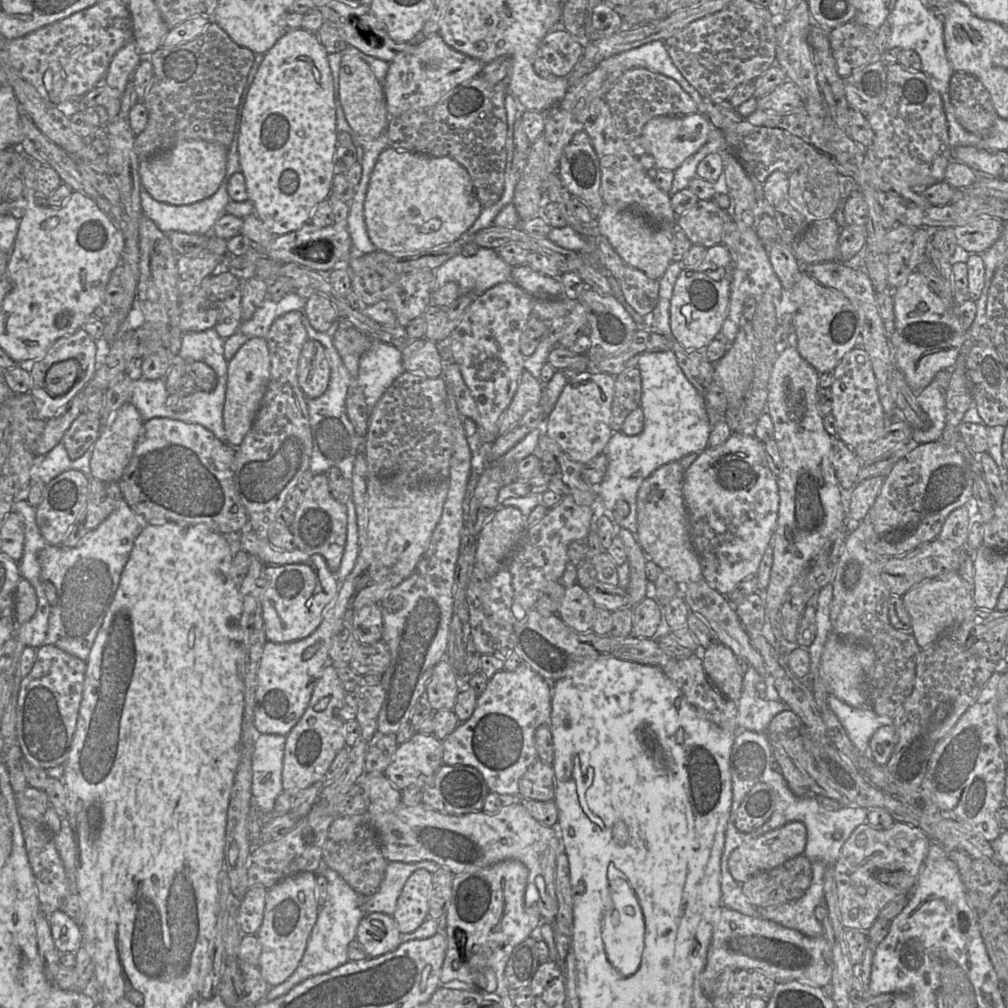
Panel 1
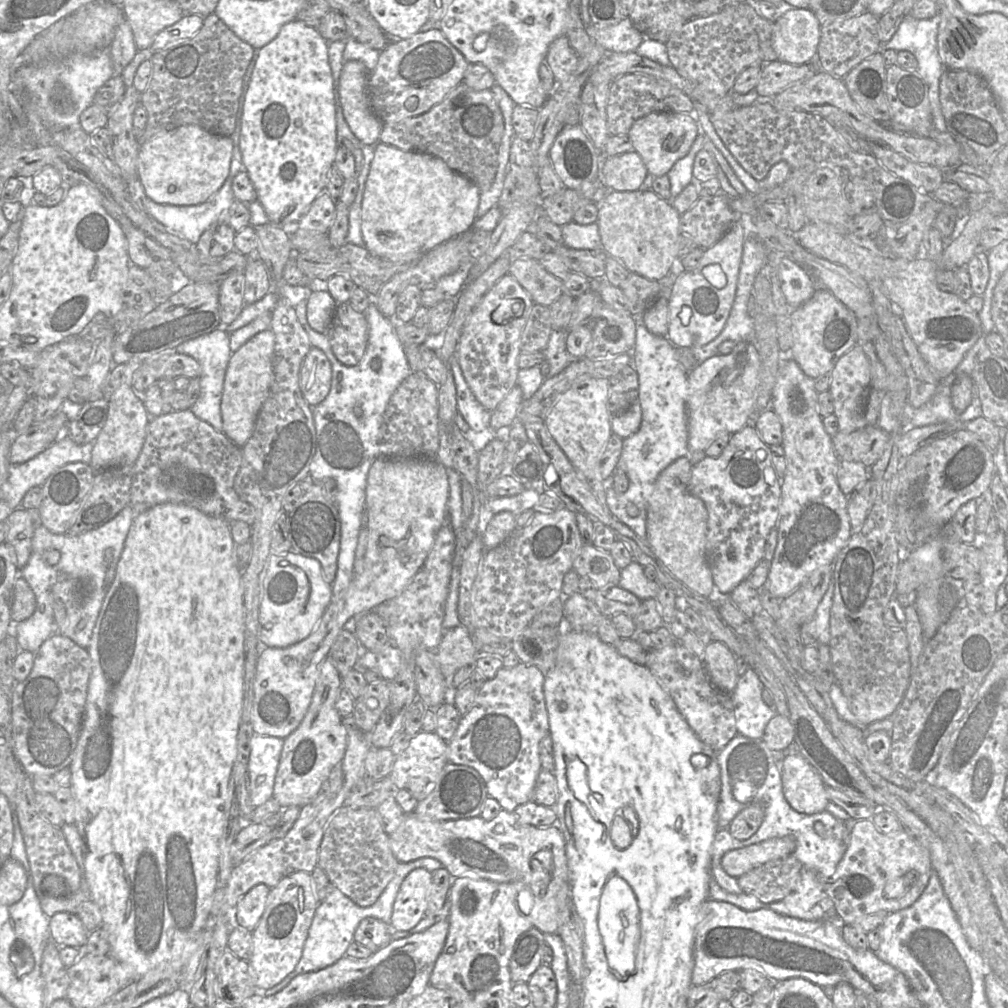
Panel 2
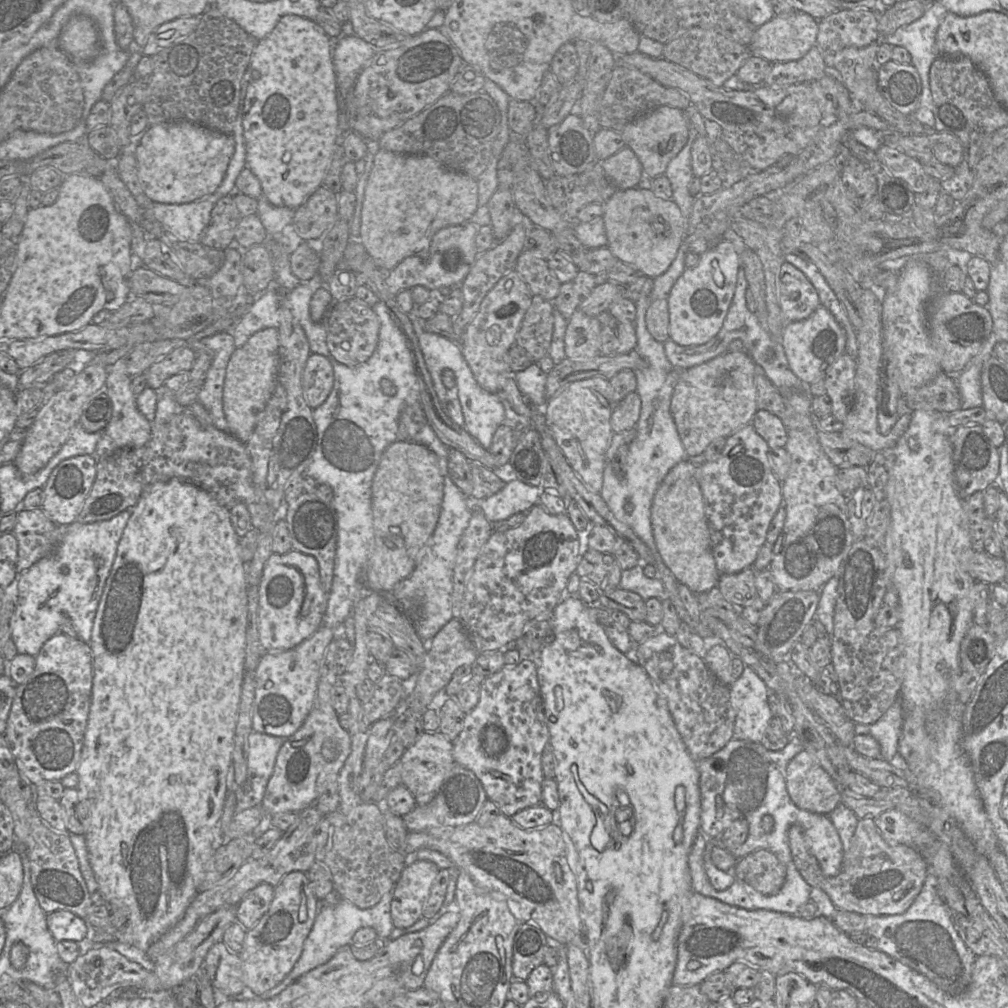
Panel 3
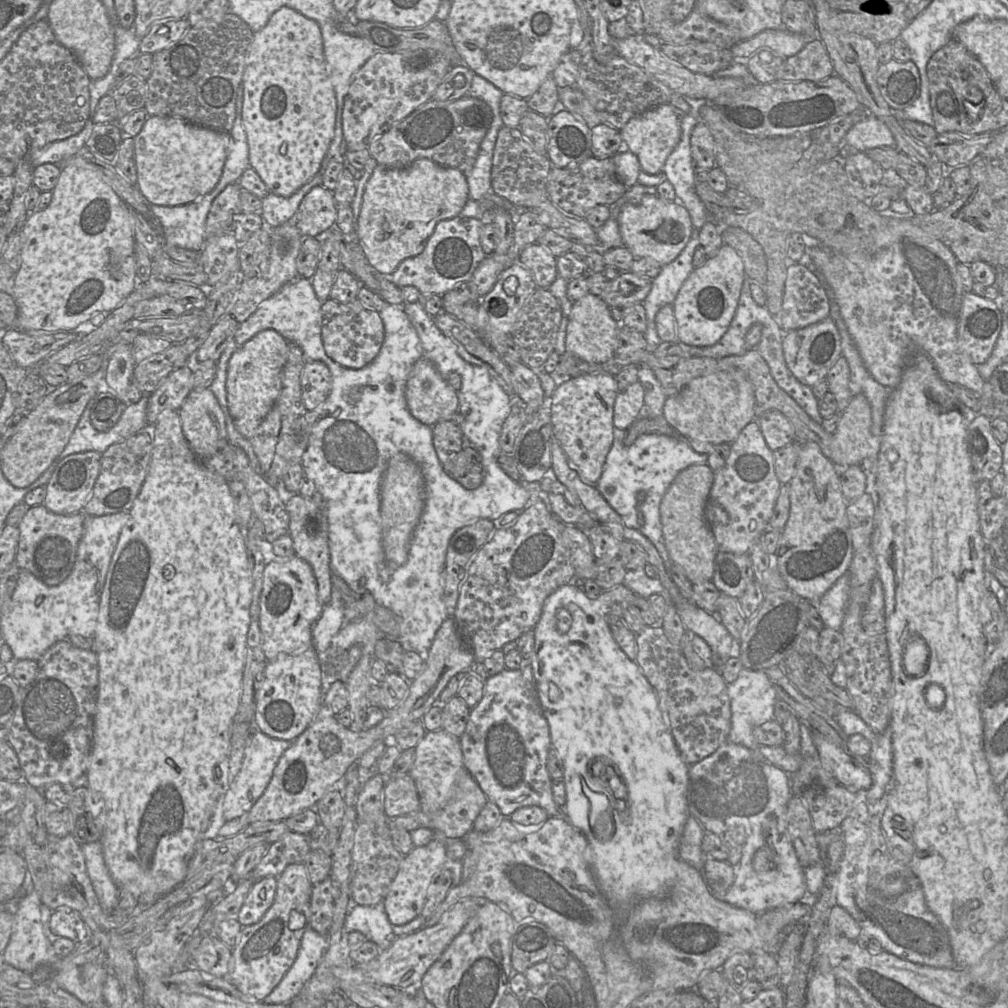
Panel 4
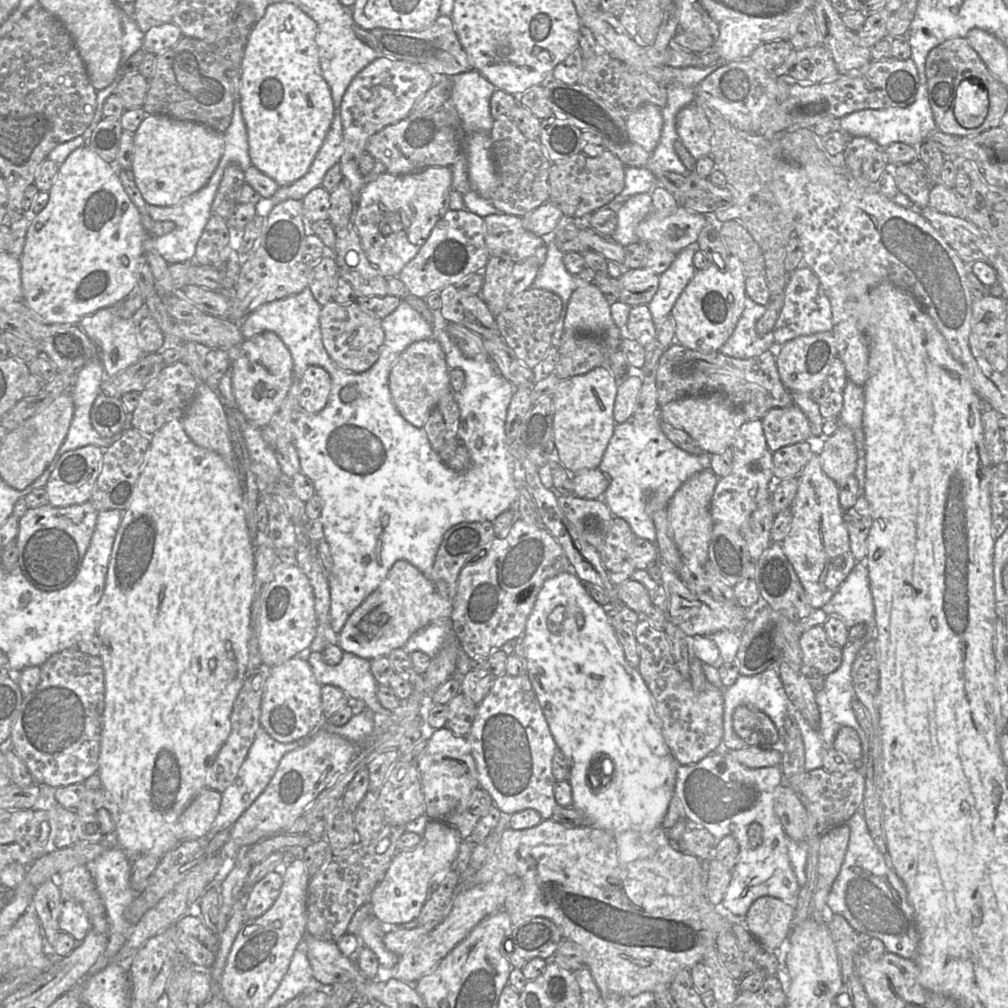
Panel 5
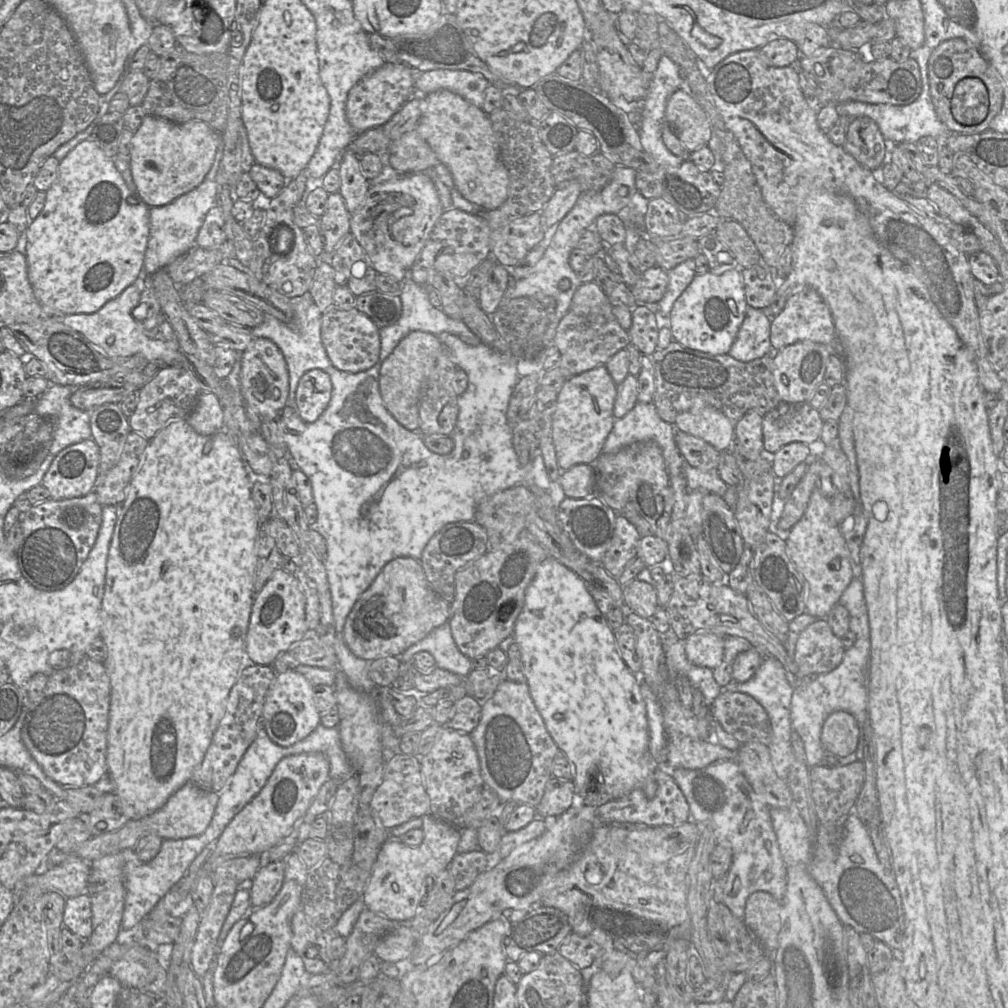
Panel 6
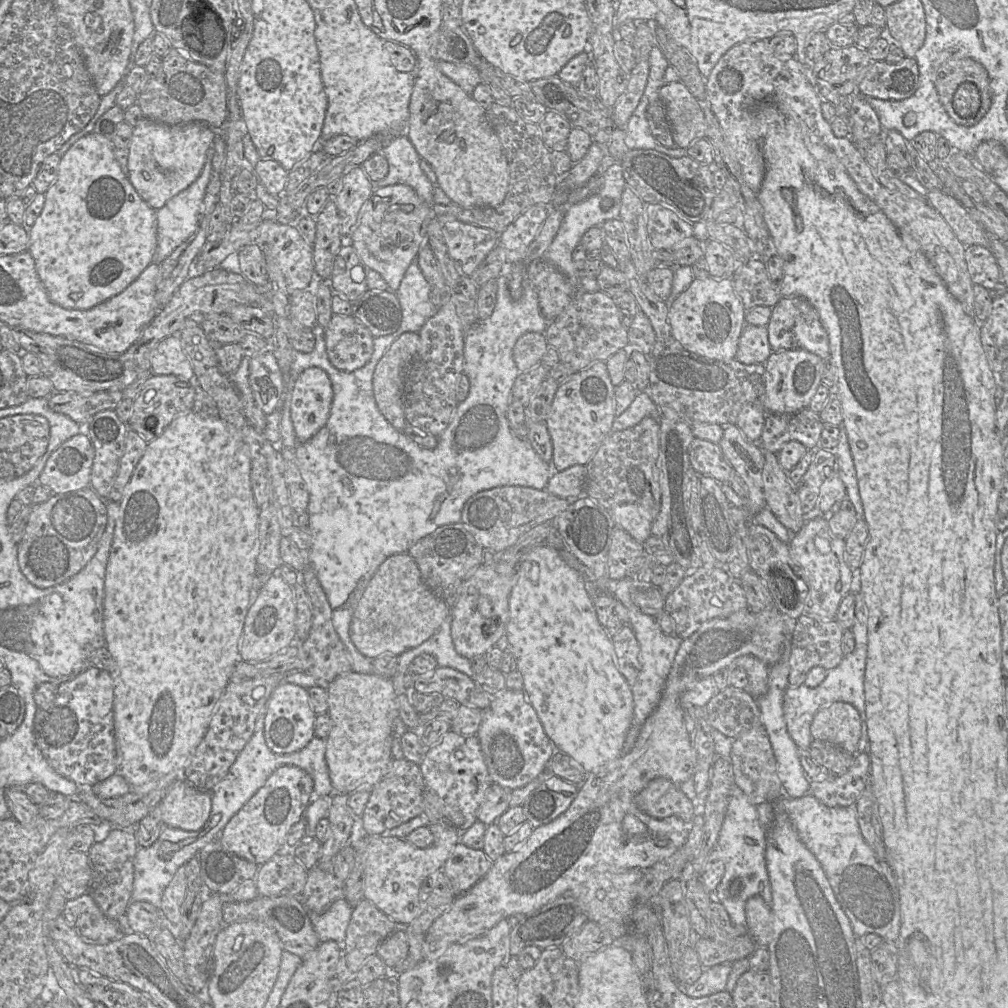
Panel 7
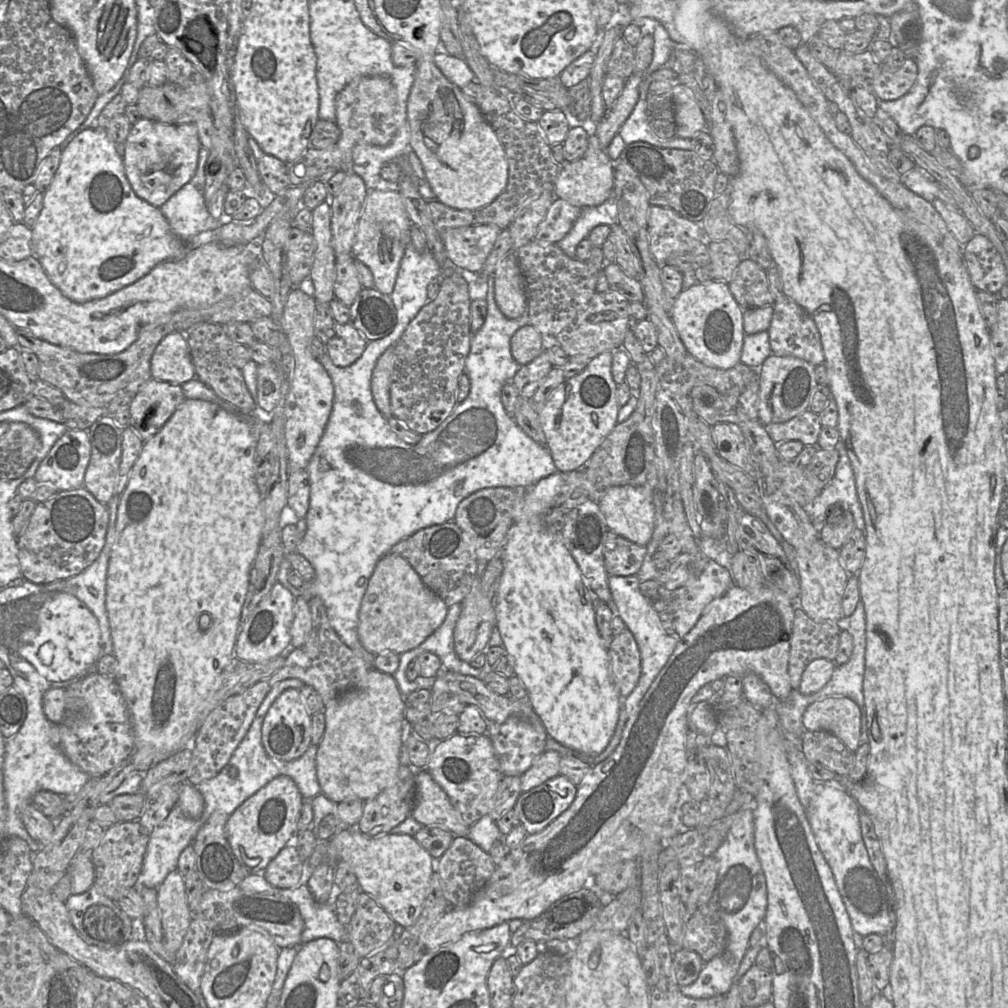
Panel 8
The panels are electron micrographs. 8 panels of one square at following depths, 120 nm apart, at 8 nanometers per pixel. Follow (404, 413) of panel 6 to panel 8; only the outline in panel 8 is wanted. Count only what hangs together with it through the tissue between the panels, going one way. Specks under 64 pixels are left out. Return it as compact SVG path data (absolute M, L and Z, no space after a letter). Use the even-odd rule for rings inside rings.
M390 346L377 360L371 378L371 392L374 403L385 418L392 416L389 389L393 367L394 346Z

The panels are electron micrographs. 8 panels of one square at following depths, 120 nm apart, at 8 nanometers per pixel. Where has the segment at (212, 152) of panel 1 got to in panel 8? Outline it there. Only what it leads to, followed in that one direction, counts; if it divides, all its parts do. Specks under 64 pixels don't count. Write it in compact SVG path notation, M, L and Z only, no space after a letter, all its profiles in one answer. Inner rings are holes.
M141 118L131 125L125 141L123 163L135 194L154 207L161 207L194 176L202 145L195 123L164 124Z

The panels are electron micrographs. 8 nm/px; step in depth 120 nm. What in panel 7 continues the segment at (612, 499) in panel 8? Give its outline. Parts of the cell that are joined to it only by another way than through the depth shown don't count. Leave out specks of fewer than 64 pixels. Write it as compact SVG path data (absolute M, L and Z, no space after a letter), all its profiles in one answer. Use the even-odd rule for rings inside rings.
M635 504L616 505L610 510L610 516L616 526L624 529L640 543L644 543L652 534L652 522L641 514Z

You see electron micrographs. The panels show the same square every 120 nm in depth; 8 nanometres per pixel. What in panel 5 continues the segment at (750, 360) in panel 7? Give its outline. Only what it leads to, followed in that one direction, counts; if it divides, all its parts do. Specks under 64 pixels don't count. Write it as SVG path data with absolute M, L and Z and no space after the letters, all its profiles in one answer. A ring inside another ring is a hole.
M746 295L744 310L736 327L718 351L729 357L749 359L770 350L777 357L782 345L774 343L772 331L765 335L756 332L756 323L766 309Z

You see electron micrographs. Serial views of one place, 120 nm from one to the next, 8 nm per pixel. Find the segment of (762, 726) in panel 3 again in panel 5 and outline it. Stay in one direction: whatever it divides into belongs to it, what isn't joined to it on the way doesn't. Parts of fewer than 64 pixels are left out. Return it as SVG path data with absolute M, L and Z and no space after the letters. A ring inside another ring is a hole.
M768 667L765 671L754 676L743 676L739 674L733 685L724 688L723 694L723 748L739 750L748 746L748 744L736 734L733 728L733 712L735 708L740 705L750 705L765 713L774 723L780 740L783 740L786 736L784 719L785 716L789 714L789 698L784 690L778 671L775 668Z

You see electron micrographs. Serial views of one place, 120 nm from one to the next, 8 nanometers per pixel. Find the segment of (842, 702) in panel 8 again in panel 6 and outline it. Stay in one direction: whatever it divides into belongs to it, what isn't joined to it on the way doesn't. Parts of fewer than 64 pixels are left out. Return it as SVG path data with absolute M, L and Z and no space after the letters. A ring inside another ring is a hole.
M836 711L825 720L821 731L821 743L828 754L845 758L854 754L859 742L859 727L848 712Z

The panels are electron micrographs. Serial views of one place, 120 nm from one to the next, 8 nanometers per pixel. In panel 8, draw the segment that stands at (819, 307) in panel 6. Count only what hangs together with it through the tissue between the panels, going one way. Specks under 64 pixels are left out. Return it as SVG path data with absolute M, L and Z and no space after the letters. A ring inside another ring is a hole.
M788 297L775 300L768 329L772 353L800 358L818 366L824 363L820 333L813 318Z

